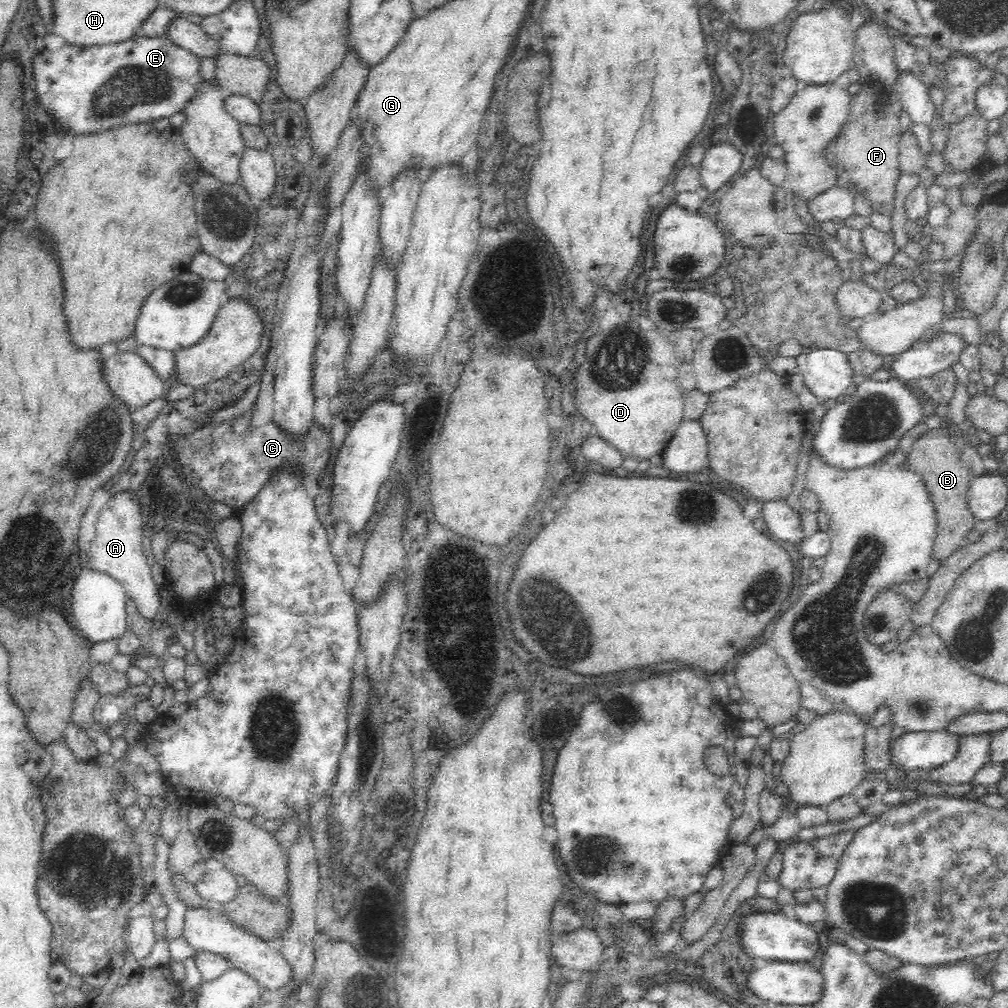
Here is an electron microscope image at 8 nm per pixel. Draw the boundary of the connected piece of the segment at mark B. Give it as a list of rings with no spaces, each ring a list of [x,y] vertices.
[[[946,423],[939,428],[931,429],[924,438],[914,442],[910,451],[910,470],[919,474],[934,505],[937,527],[931,555],[934,560],[942,562],[954,554],[960,546],[965,545],[968,532],[975,528],[976,518],[969,509],[967,499],[974,476],[962,465],[959,445],[950,437]]]

